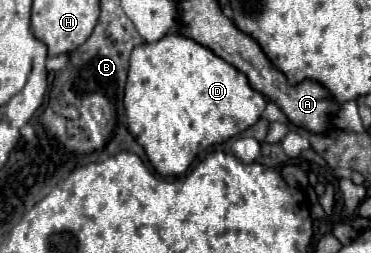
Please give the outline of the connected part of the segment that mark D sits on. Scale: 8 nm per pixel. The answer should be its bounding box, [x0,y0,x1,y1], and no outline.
[123,34,265,176]

